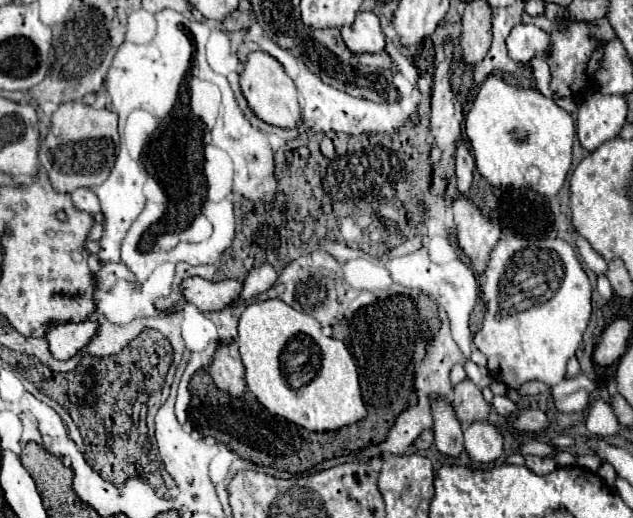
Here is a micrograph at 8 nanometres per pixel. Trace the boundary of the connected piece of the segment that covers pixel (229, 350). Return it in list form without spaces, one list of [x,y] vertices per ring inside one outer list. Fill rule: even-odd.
[[[237,343],[219,345],[213,361],[209,365],[209,373],[215,381],[215,385],[223,391],[229,391],[233,397],[241,397],[245,393],[243,383],[243,363],[239,357]]]

